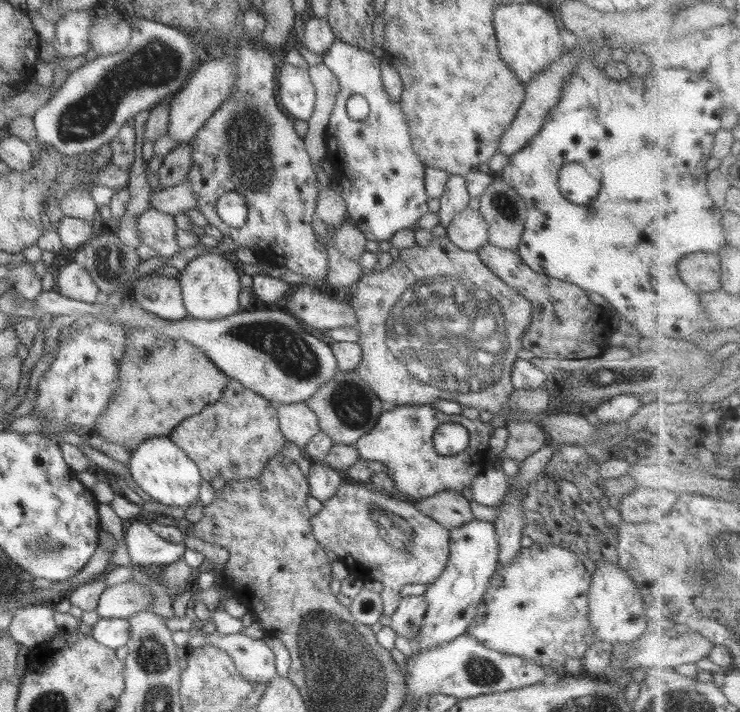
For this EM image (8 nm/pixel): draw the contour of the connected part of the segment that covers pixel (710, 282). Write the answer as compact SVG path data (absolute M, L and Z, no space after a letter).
M700 251L689 254L681 260L678 270L696 292L724 289L721 253Z

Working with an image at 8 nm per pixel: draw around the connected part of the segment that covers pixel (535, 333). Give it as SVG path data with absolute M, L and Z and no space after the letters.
M488 243L480 247L477 253L500 280L533 304L530 324L521 338L524 349L538 358L580 360L600 357L609 347L608 336L612 332L610 316L604 308L592 304L582 288L532 270L516 250L504 250Z

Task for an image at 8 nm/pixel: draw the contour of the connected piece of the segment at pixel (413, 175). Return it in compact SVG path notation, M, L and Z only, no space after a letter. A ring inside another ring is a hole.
M336 39L322 54L323 63L338 78L340 93L336 96L336 105L330 116L330 121L325 130L325 142L327 159L333 166L335 182L342 186L342 198L345 200L346 214L348 219L356 223L356 227L367 240L374 242L390 241L398 231L420 229L418 221L426 213L430 212L427 206L427 195L424 175L425 165L412 150L412 142L408 131L406 116L398 102L392 102L390 96L382 85L380 70L381 59L376 58L371 51L347 42ZM358 94L366 98L370 104L370 114L366 120L352 120L346 114L346 100L350 96Z

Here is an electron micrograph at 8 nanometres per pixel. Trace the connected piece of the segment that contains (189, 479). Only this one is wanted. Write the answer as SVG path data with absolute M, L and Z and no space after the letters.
M166 436L145 438L131 452L126 464L132 480L156 502L186 508L199 500L202 475L198 465Z

